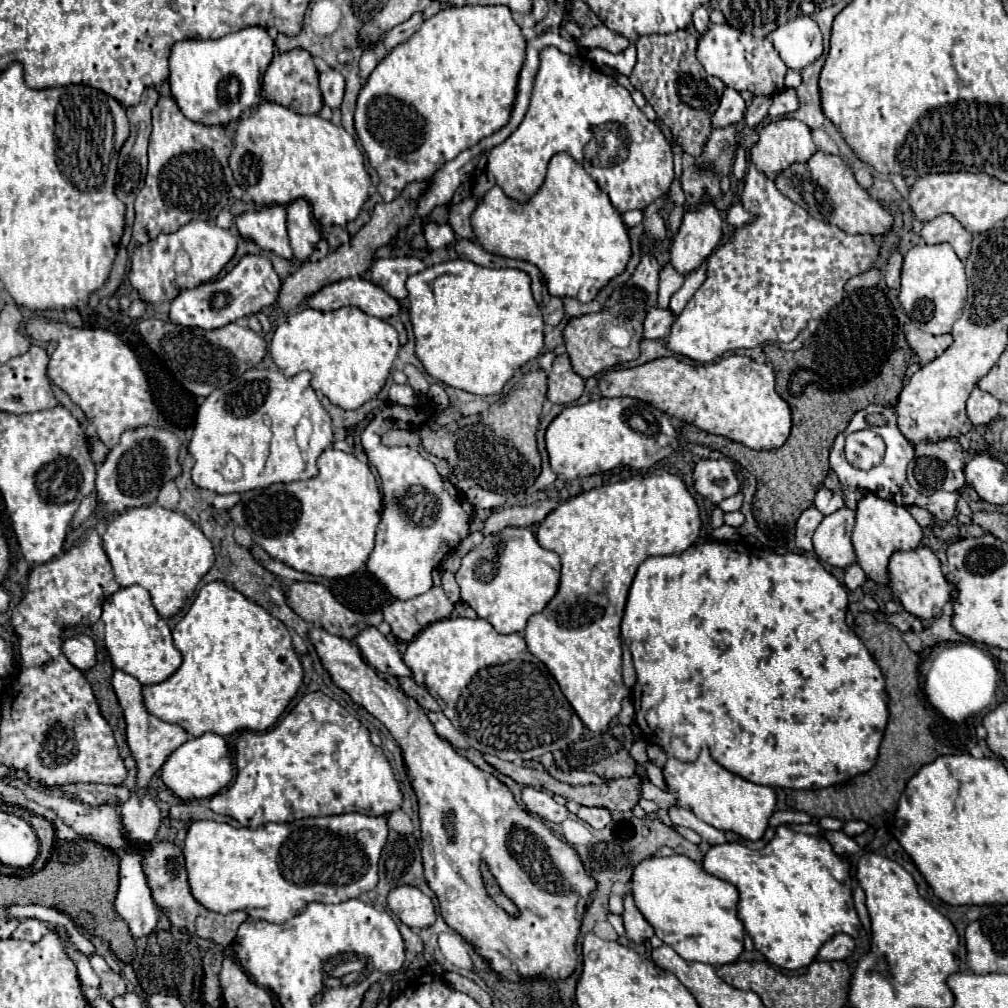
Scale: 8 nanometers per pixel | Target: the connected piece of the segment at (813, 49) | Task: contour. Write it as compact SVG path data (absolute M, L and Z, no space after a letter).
M797 15L785 25L779 25L771 33L771 39L783 63L795 71L811 65L823 53L821 31L809 15Z

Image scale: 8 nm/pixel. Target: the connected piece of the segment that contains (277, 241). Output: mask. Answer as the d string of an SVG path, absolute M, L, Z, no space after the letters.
M283 205L265 207L261 211L251 211L235 217L235 225L241 237L255 241L261 249L273 251L283 259L291 259L293 251L285 227L287 211Z

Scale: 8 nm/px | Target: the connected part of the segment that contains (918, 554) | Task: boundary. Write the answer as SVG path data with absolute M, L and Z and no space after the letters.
M923 545L913 551L895 551L889 559L889 587L897 595L903 609L921 619L933 619L953 595L953 585L943 577L941 563L935 553Z

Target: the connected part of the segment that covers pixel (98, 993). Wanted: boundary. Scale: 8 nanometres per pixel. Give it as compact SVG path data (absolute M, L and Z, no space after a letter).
M95 955L95 957L91 959L91 965L93 965L95 973L101 977L101 987L99 987L99 989L85 989L85 987L83 987L85 999L87 999L87 1001L93 1001L93 999L97 999L97 997L103 997L103 999L111 1001L111 999L119 997L119 995L121 995L121 975L113 973L113 971L109 969L109 965L105 963L105 959L99 957L99 955Z

